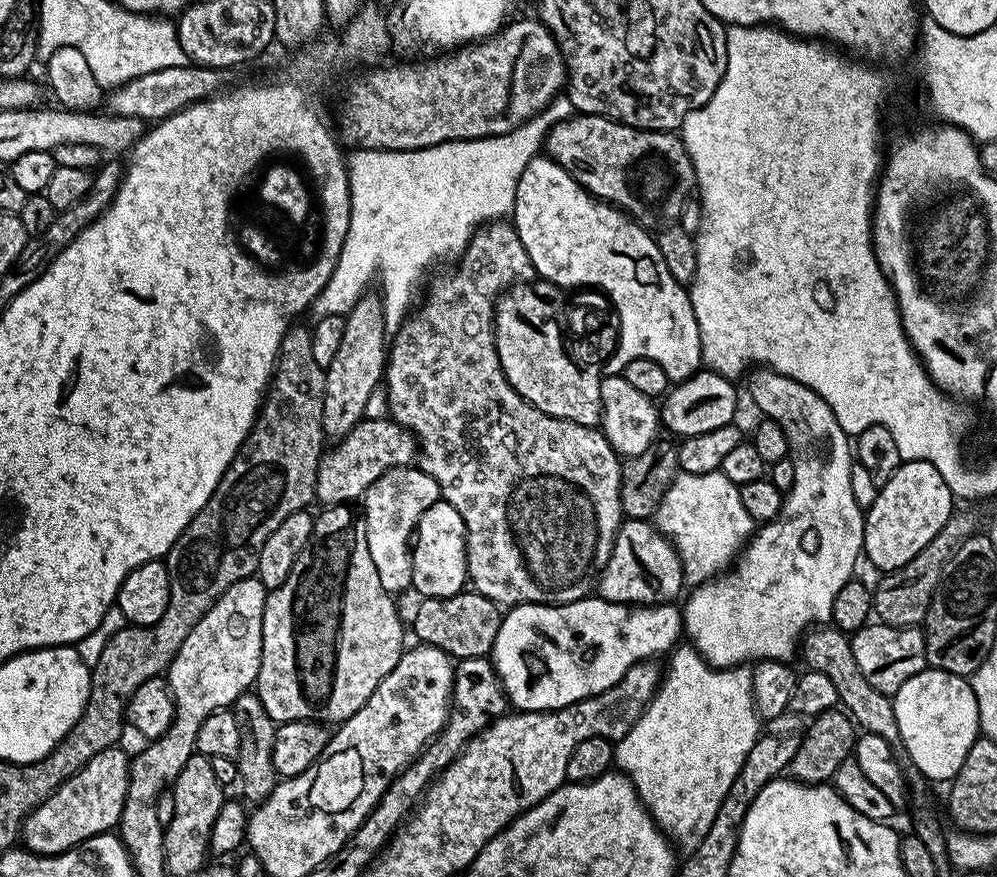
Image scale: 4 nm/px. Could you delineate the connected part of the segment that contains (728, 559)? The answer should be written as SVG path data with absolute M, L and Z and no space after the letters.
M711 471L704 475L677 473L656 508L654 526L675 546L683 562L684 583L690 588L700 587L719 572L725 571L731 565L739 546L747 543L756 529L755 520L750 518L742 505L739 485L732 483L721 471Z

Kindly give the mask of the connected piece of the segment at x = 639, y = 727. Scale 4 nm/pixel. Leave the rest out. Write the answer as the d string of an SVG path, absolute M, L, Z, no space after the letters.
M691 646L677 647L670 659L656 697L648 703L647 710L632 729L615 741L614 764L631 778L636 793L660 831L677 849L685 848L685 853L691 854L702 838L706 838L718 814L718 806L722 806L722 798L726 798L734 778L738 778L738 770L742 770L750 746L754 746L758 717L752 704L752 673L747 667L715 668Z

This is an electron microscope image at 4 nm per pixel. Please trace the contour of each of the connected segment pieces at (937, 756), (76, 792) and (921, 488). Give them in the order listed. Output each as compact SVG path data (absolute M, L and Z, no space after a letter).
M923 668L910 682L902 682L892 700L901 740L914 768L929 781L951 782L962 770L970 746L981 735L978 702L971 683L937 668Z
M117 746L94 754L78 774L74 774L46 802L39 804L22 825L23 847L38 855L60 855L96 835L111 833L119 825L128 789L129 753Z
M906 460L895 474L879 485L874 502L867 508L864 518L863 555L881 573L887 574L906 566L942 526L954 511L954 497L950 486L925 460Z

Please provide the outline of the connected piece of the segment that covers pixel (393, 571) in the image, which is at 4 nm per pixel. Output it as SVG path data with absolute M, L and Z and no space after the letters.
M419 466L395 468L362 497L362 519L366 526L366 542L370 546L370 558L374 558L374 566L378 570L378 578L382 586L390 594L409 591L412 588L412 554L410 541L413 539L416 524L436 500L441 499L440 487L430 474L426 474Z

